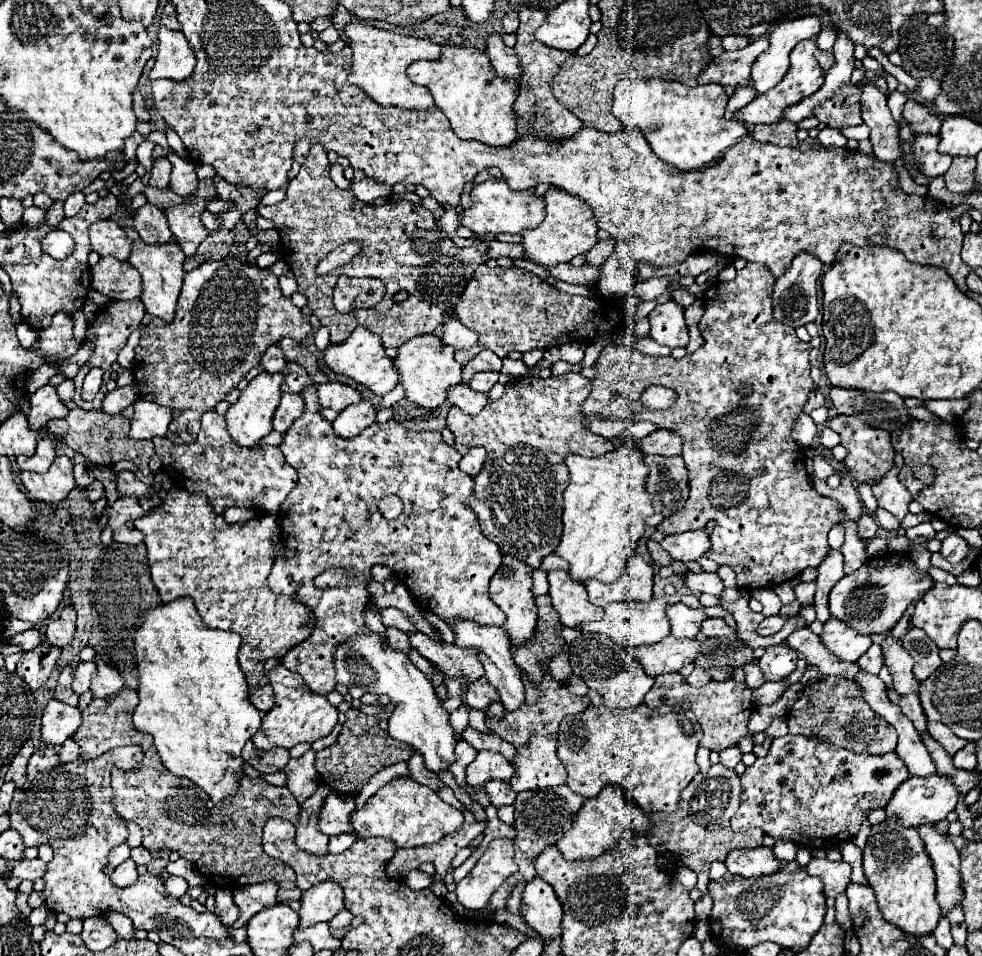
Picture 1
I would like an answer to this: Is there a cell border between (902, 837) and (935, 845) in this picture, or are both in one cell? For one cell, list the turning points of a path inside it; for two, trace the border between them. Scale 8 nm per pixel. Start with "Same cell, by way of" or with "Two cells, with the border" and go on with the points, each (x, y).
Two cells, with the border (918, 827), (919, 836), (923, 841), (927, 856), (931, 859), (933, 872), (935, 873), (936, 897), (943, 916)

